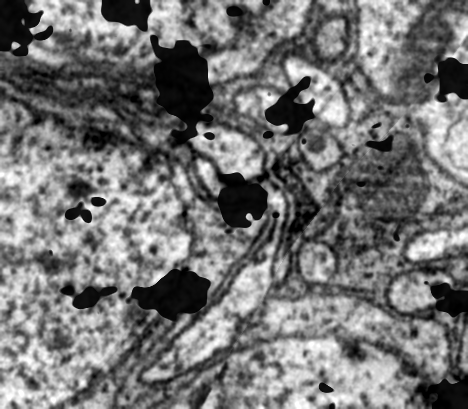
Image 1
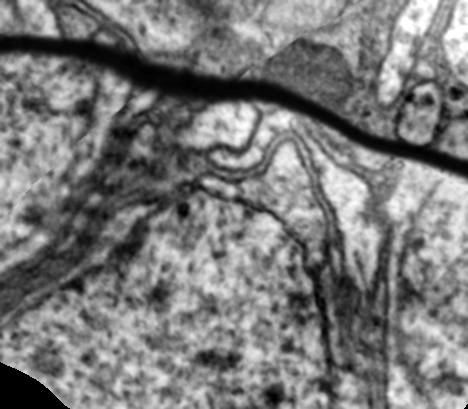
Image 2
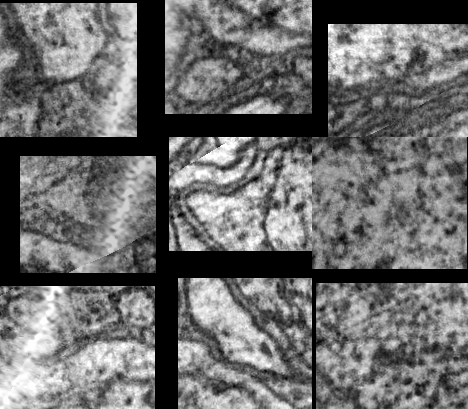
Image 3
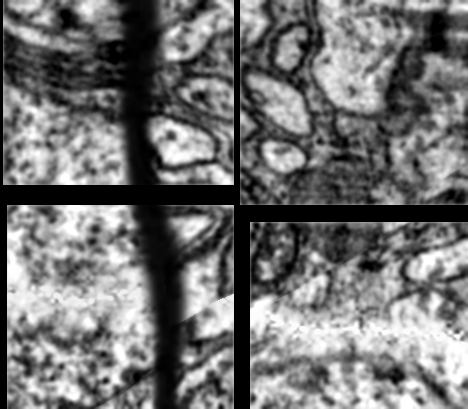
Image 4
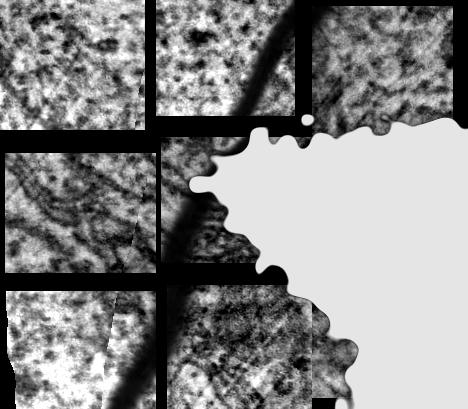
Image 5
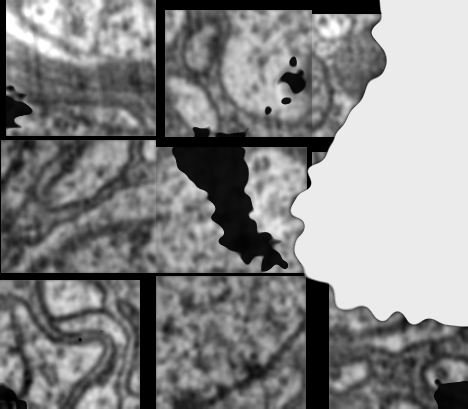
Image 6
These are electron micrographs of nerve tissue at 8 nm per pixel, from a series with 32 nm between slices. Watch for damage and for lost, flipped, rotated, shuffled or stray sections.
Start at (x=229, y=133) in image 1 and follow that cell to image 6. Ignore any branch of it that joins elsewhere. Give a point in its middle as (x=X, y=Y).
(x=65, y=295)

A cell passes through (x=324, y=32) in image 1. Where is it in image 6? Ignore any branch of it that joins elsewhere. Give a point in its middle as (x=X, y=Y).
(x=198, y=47)

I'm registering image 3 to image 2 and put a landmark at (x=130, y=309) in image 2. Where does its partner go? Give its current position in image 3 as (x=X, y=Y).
(x=390, y=175)

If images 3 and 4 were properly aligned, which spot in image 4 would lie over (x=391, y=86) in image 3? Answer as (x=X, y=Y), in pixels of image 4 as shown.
(x=114, y=47)

